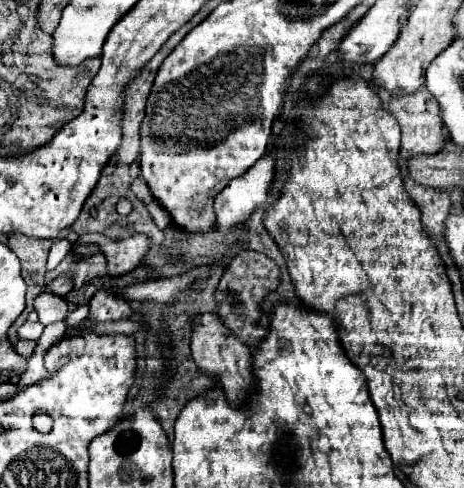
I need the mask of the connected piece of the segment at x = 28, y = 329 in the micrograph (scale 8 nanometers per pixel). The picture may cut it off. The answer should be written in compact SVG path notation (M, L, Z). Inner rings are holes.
M37 321L37 323L25 323L23 327L19 327L19 339L31 339L31 341L37 341L43 333L43 325Z

